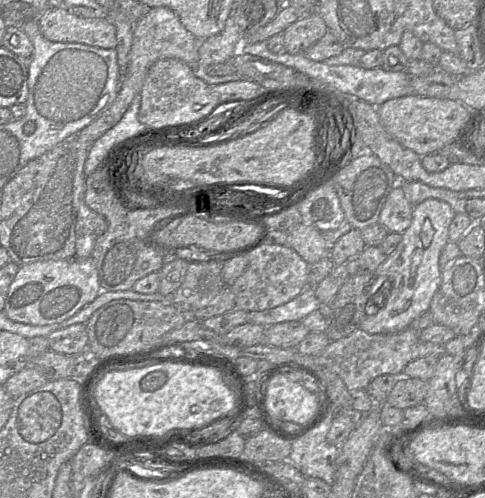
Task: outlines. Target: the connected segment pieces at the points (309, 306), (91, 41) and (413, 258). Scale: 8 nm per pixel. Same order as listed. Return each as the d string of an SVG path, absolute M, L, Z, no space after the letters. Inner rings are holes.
M308 286L300 295L278 307L248 312L248 323L268 327L278 323L302 321L322 303L315 295L315 286Z
M49 8L39 18L42 35L52 42L80 43L115 49L116 30L108 18L81 18L65 8Z
M434 198L413 207L411 224L402 233L401 242L373 274L364 319L359 329L369 334L398 333L429 310L441 284L439 258L449 241L448 230L455 215L448 203Z

